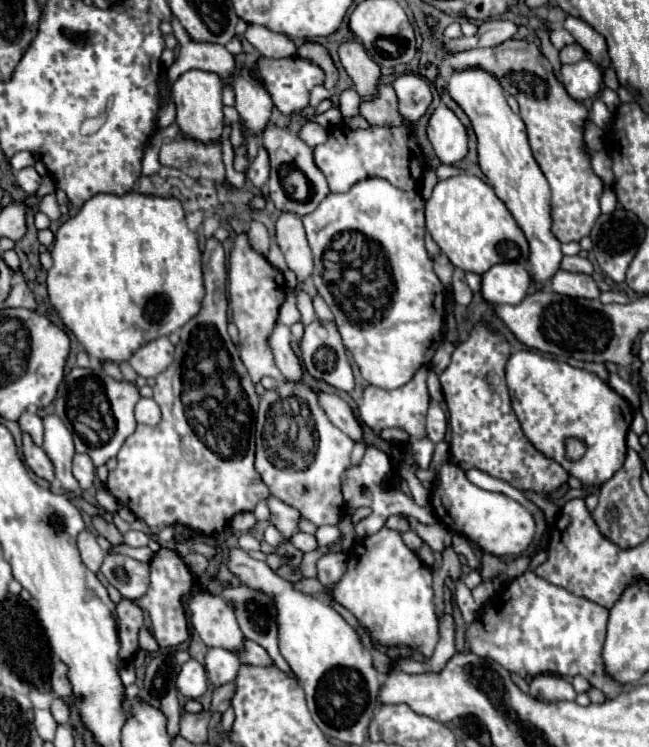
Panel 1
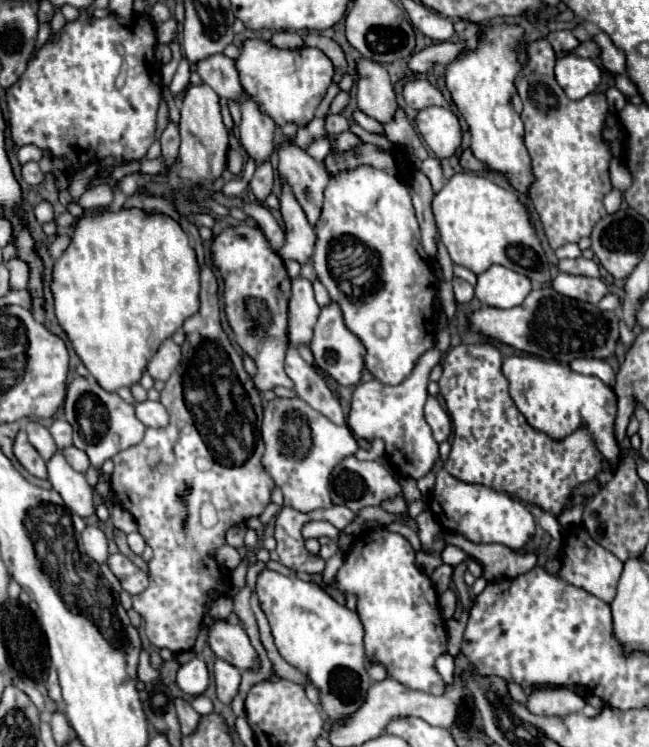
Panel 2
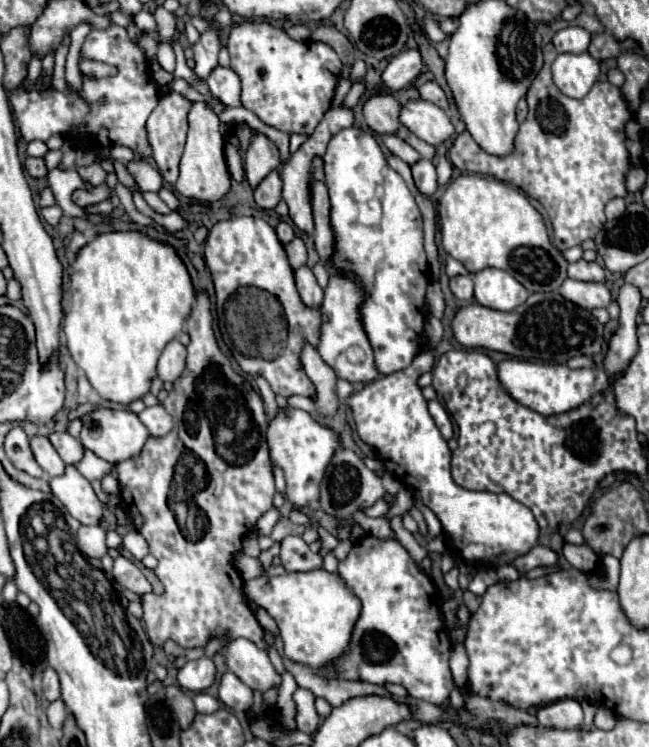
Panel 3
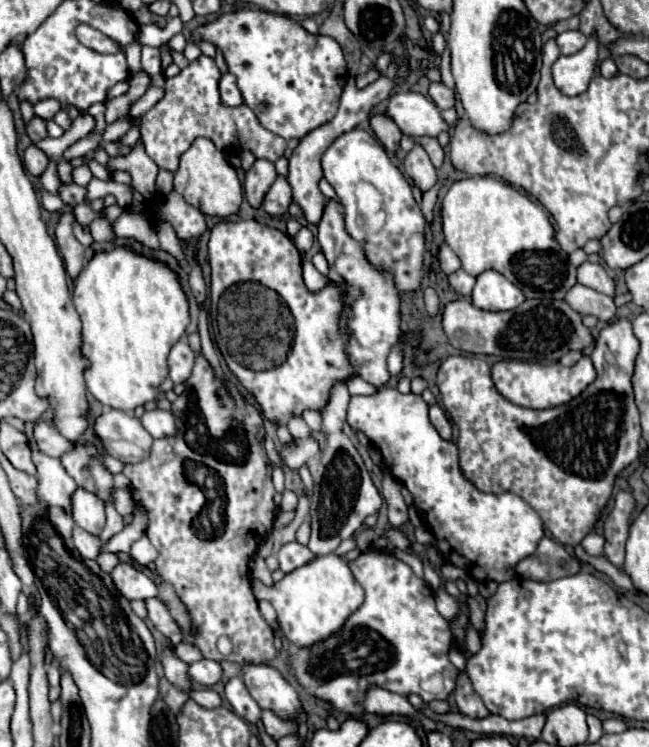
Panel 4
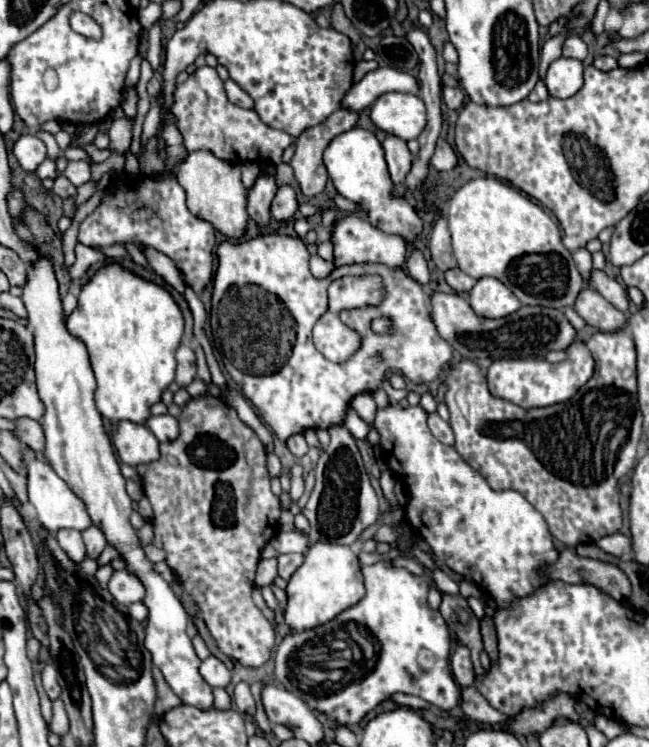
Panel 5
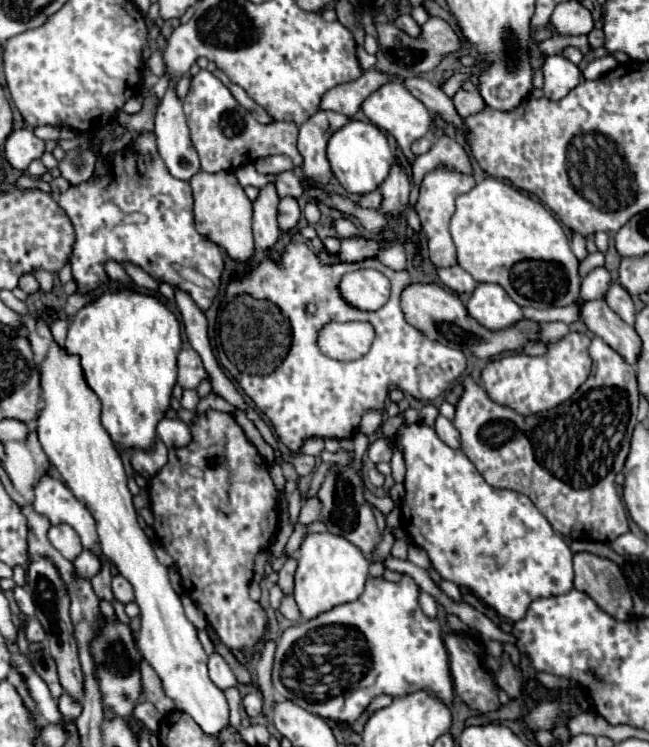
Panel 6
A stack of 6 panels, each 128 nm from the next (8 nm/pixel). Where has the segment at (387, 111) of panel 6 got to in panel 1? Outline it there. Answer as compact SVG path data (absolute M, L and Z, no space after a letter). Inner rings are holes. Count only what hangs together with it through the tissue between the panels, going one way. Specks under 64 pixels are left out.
M444 104L432 112L426 134L442 164L454 164L468 152L466 128Z

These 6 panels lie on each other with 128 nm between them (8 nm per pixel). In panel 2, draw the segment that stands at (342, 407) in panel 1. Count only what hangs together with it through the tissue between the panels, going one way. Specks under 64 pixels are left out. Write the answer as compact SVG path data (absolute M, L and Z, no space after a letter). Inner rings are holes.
M288 346L286 374L292 378L294 390L296 390L298 398L302 398L304 402L308 402L314 410L322 412L334 424L338 424L338 426L346 424L346 418L342 414L342 408L340 408L338 400L328 390L326 382L316 374L316 370L312 366L308 366L300 358L300 354L298 354L298 350L294 346Z

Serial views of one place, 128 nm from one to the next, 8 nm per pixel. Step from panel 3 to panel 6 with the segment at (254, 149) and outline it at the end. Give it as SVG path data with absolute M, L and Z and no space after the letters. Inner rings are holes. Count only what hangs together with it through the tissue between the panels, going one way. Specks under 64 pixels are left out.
M270 182L260 190L260 196L254 202L254 240L256 246L262 248L264 252L268 252L280 238L280 228L276 222L278 216L278 194L276 194L276 186Z

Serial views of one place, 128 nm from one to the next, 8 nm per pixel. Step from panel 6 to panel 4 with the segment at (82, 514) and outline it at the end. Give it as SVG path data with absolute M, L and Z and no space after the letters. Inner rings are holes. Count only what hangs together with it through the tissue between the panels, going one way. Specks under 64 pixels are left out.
M40 450L32 452L32 462L36 466L38 488L36 496L44 510L50 506L62 508L66 514L72 514L72 492L76 492L76 482L68 476L58 458L50 458Z

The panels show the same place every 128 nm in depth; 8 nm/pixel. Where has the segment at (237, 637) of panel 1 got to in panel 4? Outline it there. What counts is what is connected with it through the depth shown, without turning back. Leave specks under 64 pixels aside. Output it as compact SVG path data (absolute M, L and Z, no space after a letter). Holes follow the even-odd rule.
M244 664L244 684L262 710L270 710L280 718L296 718L302 712L298 692L266 664Z

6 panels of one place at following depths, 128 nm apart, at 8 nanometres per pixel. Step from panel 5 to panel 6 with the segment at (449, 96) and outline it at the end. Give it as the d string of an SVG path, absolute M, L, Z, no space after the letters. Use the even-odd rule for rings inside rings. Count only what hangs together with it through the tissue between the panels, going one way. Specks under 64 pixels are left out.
M460 90L454 98L454 106L456 106L456 110L458 110L458 114L460 116L472 116L472 114L476 114L476 112L482 112L484 110L484 100L482 100L482 96L478 94L478 92L466 92L466 90Z

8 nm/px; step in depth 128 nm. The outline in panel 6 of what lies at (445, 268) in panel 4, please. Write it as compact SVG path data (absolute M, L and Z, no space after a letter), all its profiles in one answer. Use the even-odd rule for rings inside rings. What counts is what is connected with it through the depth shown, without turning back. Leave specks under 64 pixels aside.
M438 166L432 172L428 172L420 184L420 196L416 202L416 212L420 216L422 222L422 232L428 240L428 252L430 252L430 260L434 266L444 268L444 266L454 266L456 264L456 250L454 250L454 242L448 230L450 224L450 216L454 214L454 200L462 194L468 192L476 186L474 176L470 174L462 174L456 170L450 170L446 166Z

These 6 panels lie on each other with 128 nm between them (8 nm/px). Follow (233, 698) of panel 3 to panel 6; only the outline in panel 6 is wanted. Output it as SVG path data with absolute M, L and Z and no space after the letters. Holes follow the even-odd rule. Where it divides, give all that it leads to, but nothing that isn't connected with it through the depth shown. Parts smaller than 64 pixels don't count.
M250 692L248 696L244 696L244 708L246 708L246 714L252 718L252 716L258 716L262 712L262 698L258 692Z

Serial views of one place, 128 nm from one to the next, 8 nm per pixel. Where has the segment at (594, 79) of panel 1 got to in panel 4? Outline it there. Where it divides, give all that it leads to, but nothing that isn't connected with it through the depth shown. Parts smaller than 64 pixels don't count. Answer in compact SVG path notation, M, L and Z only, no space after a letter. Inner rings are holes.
M592 34L588 38L588 44L580 52L572 56L560 56L554 62L552 78L556 88L566 96L582 94L596 72L596 64L598 64L598 38L596 34Z

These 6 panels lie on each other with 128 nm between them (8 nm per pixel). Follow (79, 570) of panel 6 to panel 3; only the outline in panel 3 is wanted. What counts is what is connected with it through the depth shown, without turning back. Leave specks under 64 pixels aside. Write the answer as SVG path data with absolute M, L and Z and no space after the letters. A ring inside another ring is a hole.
M66 466L66 472L50 480L52 494L68 508L68 512L80 524L100 524L102 522L102 504L90 486L90 482L74 468Z

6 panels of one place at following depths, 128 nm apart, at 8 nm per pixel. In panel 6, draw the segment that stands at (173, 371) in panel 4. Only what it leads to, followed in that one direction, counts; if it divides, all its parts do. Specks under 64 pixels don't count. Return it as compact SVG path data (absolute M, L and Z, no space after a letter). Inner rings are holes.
M184 348L178 354L178 384L182 388L198 388L202 380L208 380L208 374L202 366L202 358L196 350Z

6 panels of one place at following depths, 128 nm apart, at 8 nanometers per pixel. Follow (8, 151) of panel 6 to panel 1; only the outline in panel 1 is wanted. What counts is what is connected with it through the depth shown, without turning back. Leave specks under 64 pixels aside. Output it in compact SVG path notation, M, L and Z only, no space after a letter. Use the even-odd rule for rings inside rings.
M30 166L30 168L24 168L24 170L16 172L16 182L18 182L18 186L20 186L24 192L34 194L34 192L38 190L38 186L40 186L42 178L40 178L40 176L38 176L38 172Z

